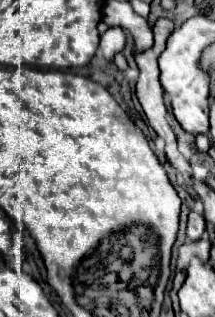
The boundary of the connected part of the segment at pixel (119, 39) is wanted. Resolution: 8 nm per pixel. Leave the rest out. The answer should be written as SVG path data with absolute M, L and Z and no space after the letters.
M108 28L100 38L100 50L104 52L106 60L112 60L112 56L116 52L120 52L124 48L124 44L126 44L126 38L120 28Z

